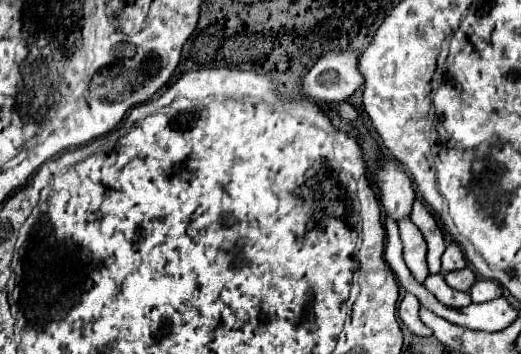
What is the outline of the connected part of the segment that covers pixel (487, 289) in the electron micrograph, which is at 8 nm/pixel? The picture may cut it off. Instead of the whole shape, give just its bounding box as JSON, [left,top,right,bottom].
[471,279,503,303]

